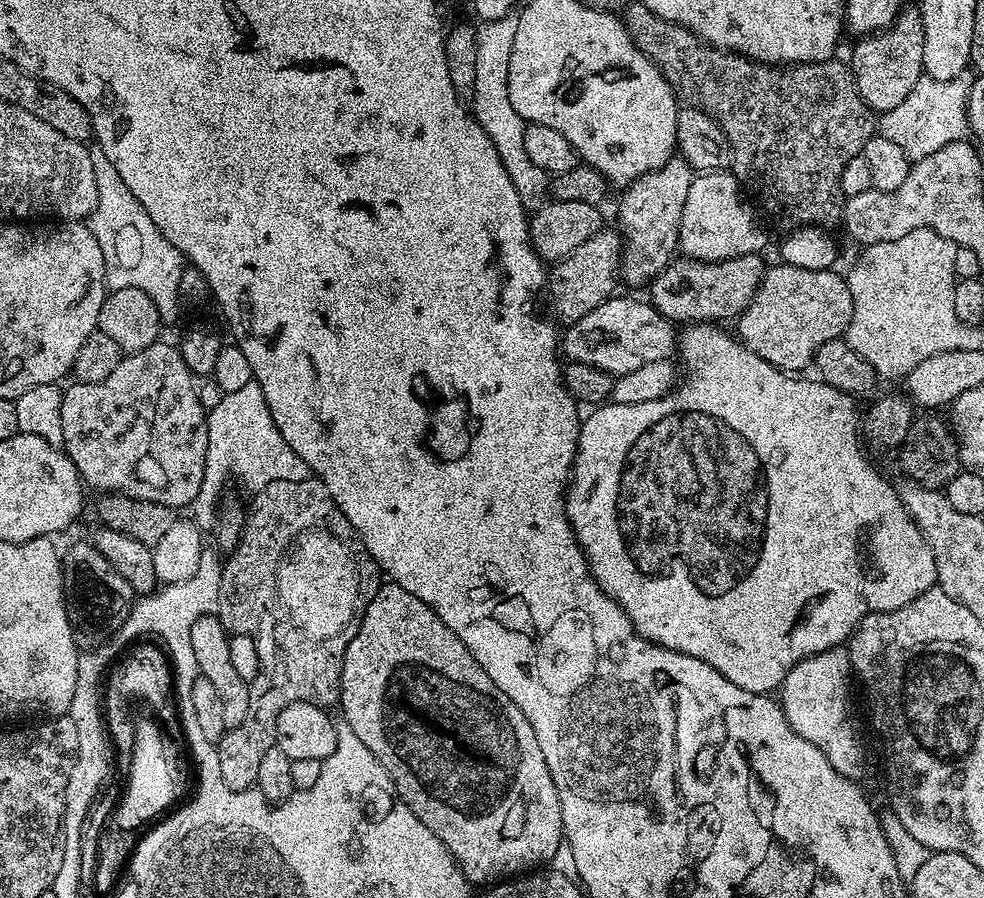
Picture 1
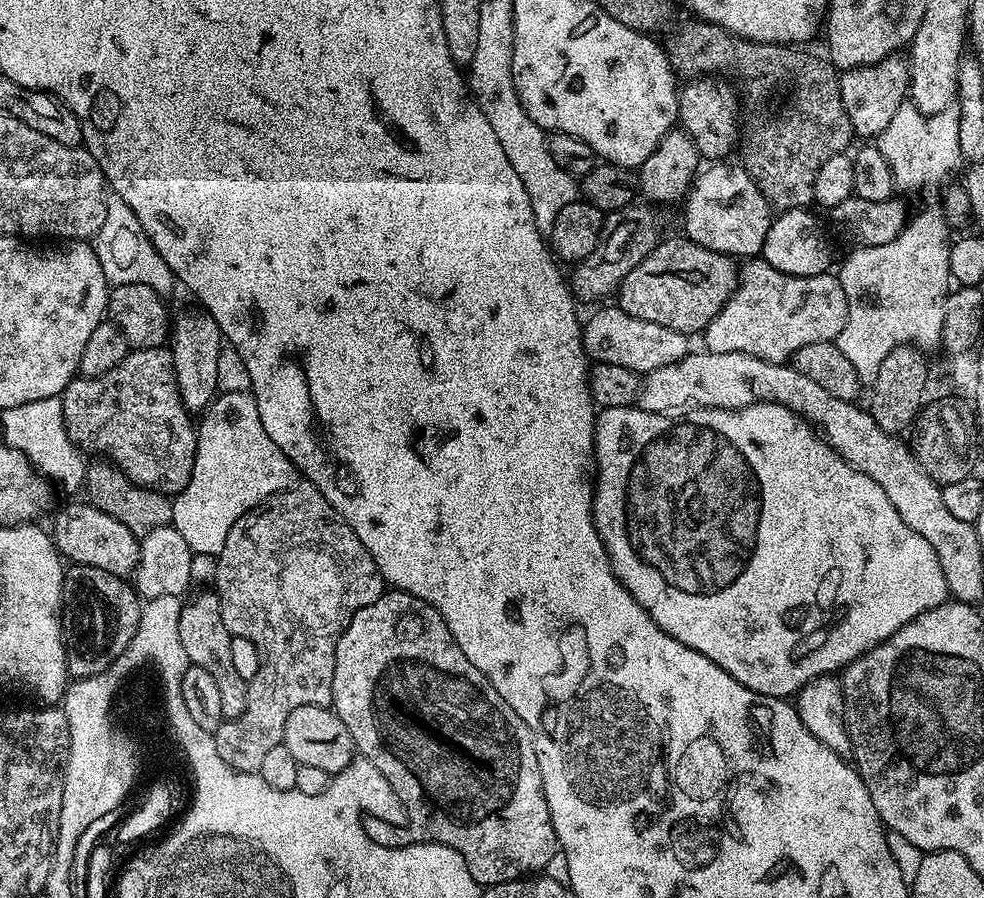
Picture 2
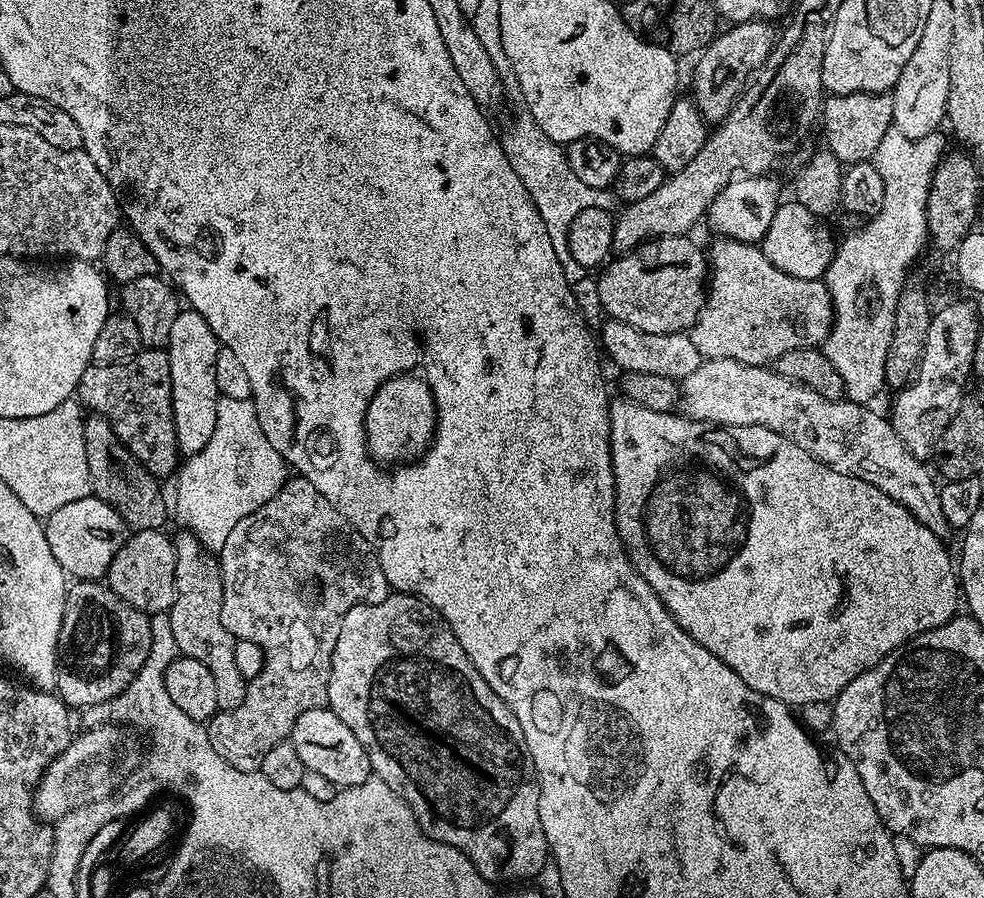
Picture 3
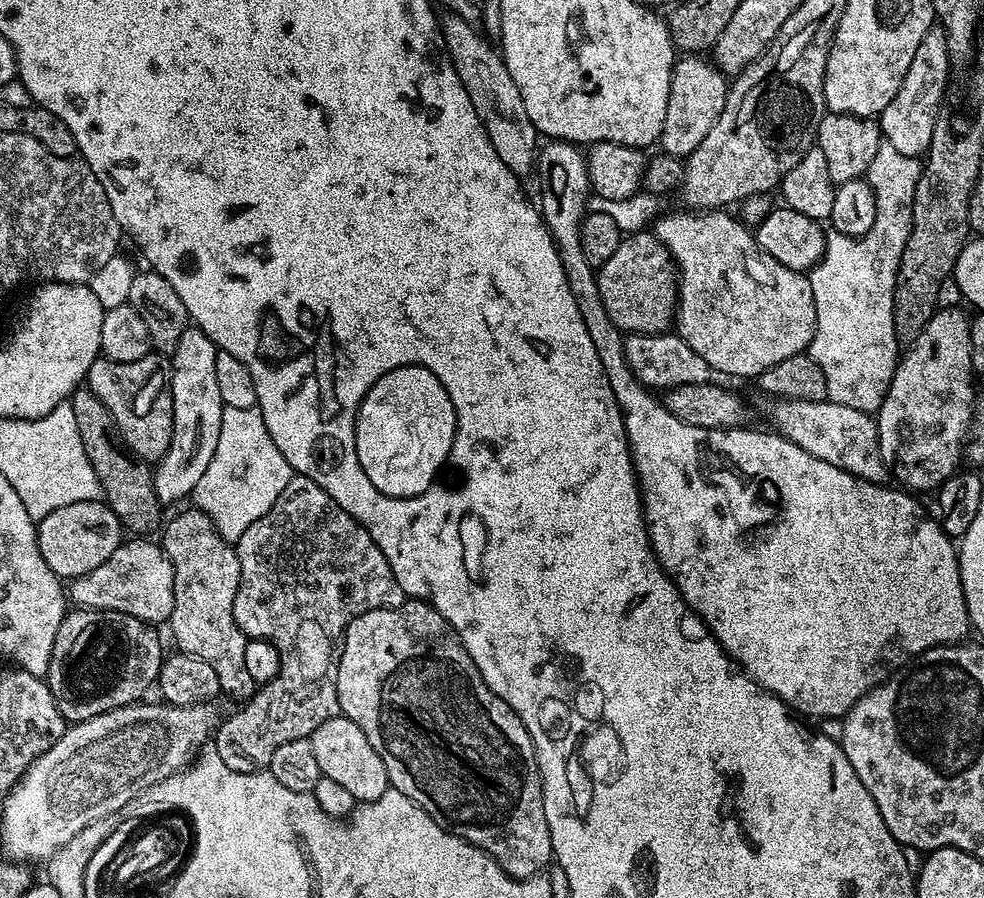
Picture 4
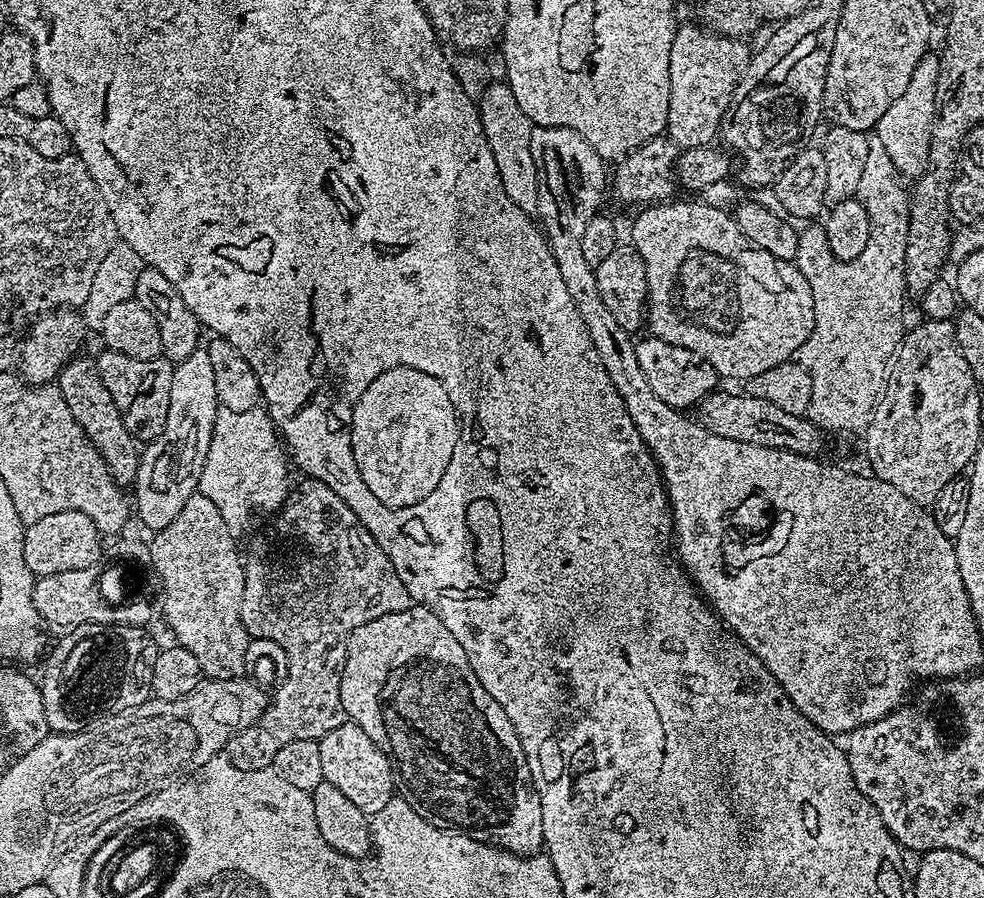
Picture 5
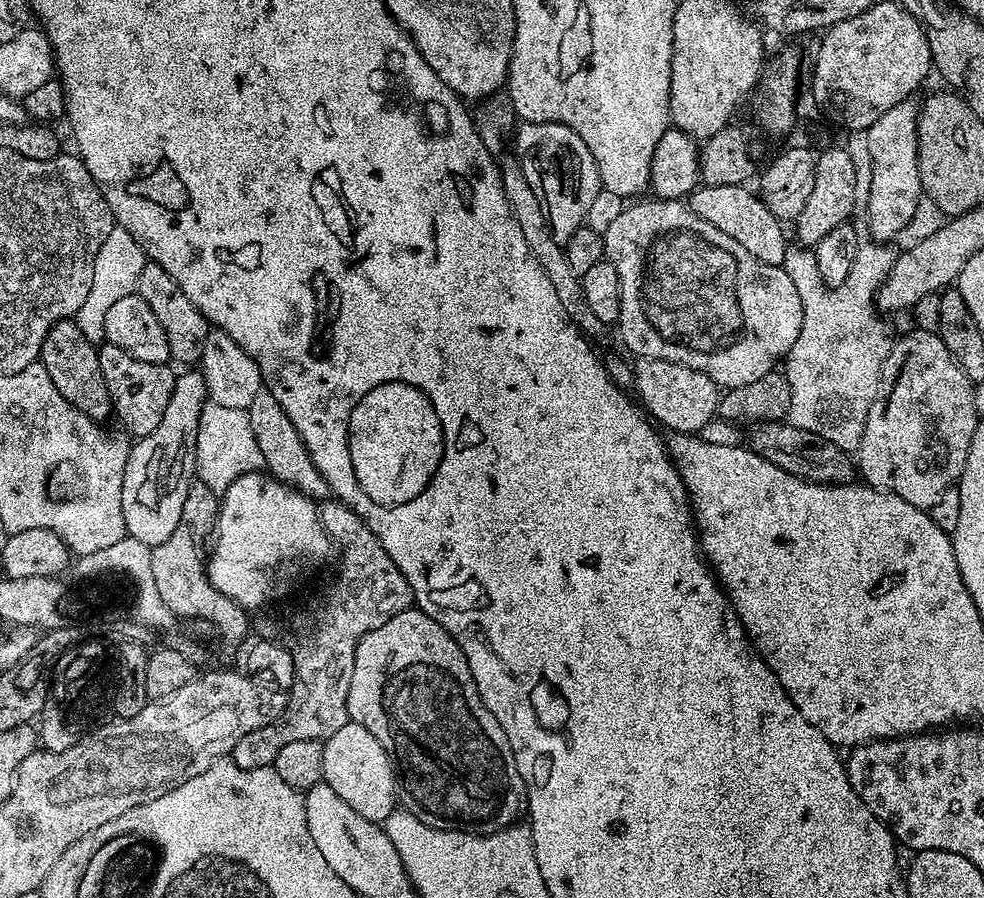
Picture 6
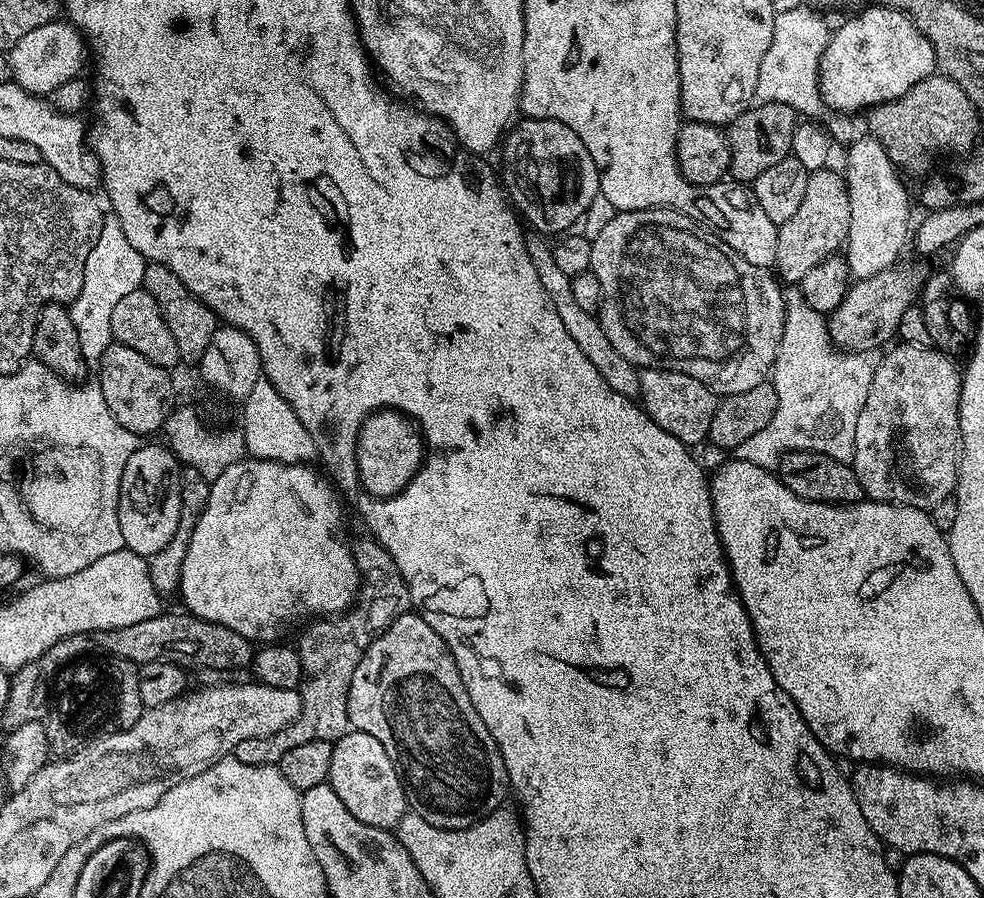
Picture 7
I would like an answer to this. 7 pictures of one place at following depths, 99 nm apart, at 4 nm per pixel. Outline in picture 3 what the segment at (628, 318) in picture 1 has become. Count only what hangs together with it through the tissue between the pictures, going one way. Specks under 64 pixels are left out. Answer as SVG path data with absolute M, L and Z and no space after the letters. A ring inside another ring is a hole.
M608 318L604 322L604 329L598 332L598 340L607 359L609 356L620 370L638 374L662 374L677 382L694 374L694 370L698 370L702 357L700 351L694 346L691 335L683 332L652 334L614 319Z

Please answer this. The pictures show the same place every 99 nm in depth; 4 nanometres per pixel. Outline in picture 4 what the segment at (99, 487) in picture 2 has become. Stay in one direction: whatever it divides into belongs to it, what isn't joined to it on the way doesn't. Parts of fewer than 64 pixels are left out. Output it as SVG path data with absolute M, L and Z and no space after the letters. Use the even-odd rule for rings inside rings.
M77 390L72 393L70 403L78 422L78 432L82 434L84 449L90 458L90 466L98 478L100 491L108 507L116 511L125 529L133 528L136 531L133 533L152 534L156 527L157 531L162 524L162 505L156 492L153 469L122 447L117 436L118 429L108 412L108 407L93 392Z

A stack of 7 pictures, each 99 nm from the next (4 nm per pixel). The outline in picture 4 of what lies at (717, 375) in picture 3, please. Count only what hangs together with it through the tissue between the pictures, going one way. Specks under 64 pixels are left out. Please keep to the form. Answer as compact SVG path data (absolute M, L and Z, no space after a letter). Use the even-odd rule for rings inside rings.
M780 398L772 408L775 431L785 440L794 442L806 454L822 458L842 470L846 470L857 480L869 480L872 484L884 484L890 476L880 447L880 429L877 421L862 410L854 410L845 404L833 404L823 400L788 400Z

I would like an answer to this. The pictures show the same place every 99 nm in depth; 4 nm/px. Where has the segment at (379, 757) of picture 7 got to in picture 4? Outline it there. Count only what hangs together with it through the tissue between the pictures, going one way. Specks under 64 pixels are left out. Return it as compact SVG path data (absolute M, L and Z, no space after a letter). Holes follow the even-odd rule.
M342 714L322 722L312 732L310 739L321 776L338 782L338 786L343 786L357 802L377 800L390 786L386 766L382 766L382 758L378 758L378 750L374 750L374 746L370 746L370 741L366 739L366 734L362 734L362 730Z

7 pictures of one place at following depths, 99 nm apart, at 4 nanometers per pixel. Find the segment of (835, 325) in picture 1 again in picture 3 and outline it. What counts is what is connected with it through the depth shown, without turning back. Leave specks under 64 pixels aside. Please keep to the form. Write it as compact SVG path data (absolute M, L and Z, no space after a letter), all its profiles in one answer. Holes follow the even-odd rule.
M716 238L713 241L712 250L710 249L710 279L707 281L704 306L696 318L696 324L690 329L692 341L697 350L700 351L701 357L710 360L714 358L734 358L738 362L746 362L747 364L772 366L775 365L778 358L782 358L782 354L786 354L786 350L814 348L823 345L824 340L828 337L828 331L832 329L832 295L823 279L807 280L806 278L794 278L790 274L778 270L778 266L774 266L774 262L770 262L764 256L763 247L723 238Z

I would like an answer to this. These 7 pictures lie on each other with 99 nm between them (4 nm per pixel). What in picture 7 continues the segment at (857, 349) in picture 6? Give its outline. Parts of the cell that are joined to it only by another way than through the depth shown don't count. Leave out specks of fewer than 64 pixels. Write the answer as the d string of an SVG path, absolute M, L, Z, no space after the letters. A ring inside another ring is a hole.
M789 287L784 292L784 333L770 373L770 382L778 394L778 410L765 428L746 438L746 442L734 449L735 459L769 470L779 465L785 452L821 452L835 460L851 461L854 454L854 430L858 430L858 414L862 414L866 394L870 394L870 382L876 373L877 361L872 358L866 352L845 354L837 350L828 337L825 313L811 308L799 287Z

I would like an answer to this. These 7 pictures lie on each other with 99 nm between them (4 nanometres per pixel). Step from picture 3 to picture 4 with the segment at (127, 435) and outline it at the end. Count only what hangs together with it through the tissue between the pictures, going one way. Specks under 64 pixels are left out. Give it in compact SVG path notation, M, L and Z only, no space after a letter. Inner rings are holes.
M153 350L134 362L98 358L90 366L86 388L108 407L123 443L139 459L163 460L172 444L172 362L167 355Z

